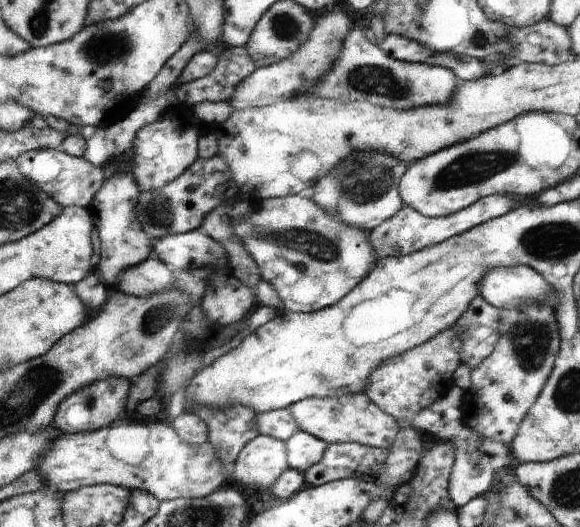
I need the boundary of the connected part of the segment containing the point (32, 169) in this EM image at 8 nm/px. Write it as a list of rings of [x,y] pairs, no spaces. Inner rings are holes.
[[[58,149],[30,150],[27,154],[23,154],[17,162],[21,166],[21,172],[29,176],[31,181],[39,184],[45,194],[49,194],[63,208],[70,206],[90,208],[106,180],[103,167],[93,166],[83,157],[74,157]]]

